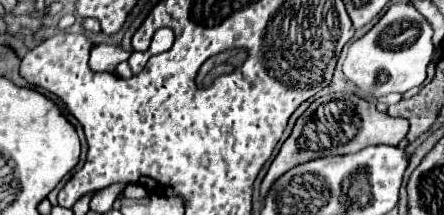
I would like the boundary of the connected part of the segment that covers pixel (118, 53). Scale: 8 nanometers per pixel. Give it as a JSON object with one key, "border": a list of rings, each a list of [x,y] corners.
{"border":[[[96,45],[90,53],[90,69],[92,71],[114,71],[118,63],[128,61],[130,53],[116,45]]]}

